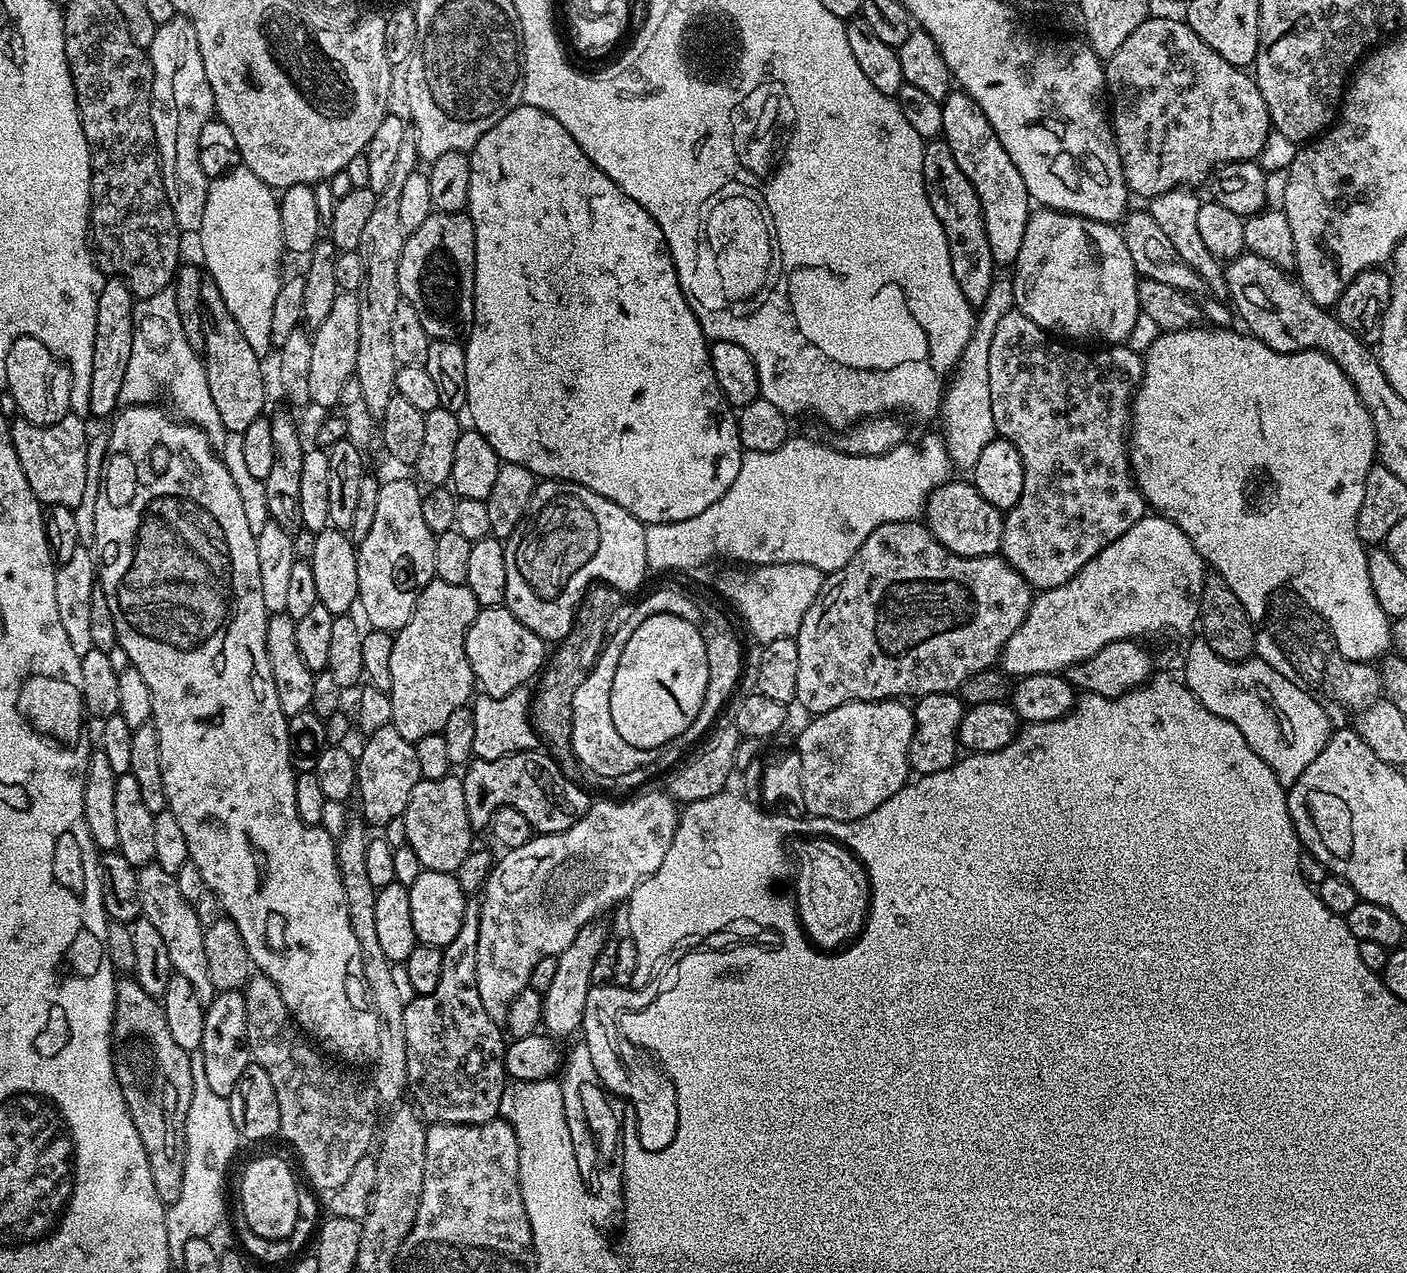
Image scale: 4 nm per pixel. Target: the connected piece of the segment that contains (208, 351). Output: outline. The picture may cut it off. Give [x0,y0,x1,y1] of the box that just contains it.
[200,278,264,432]

